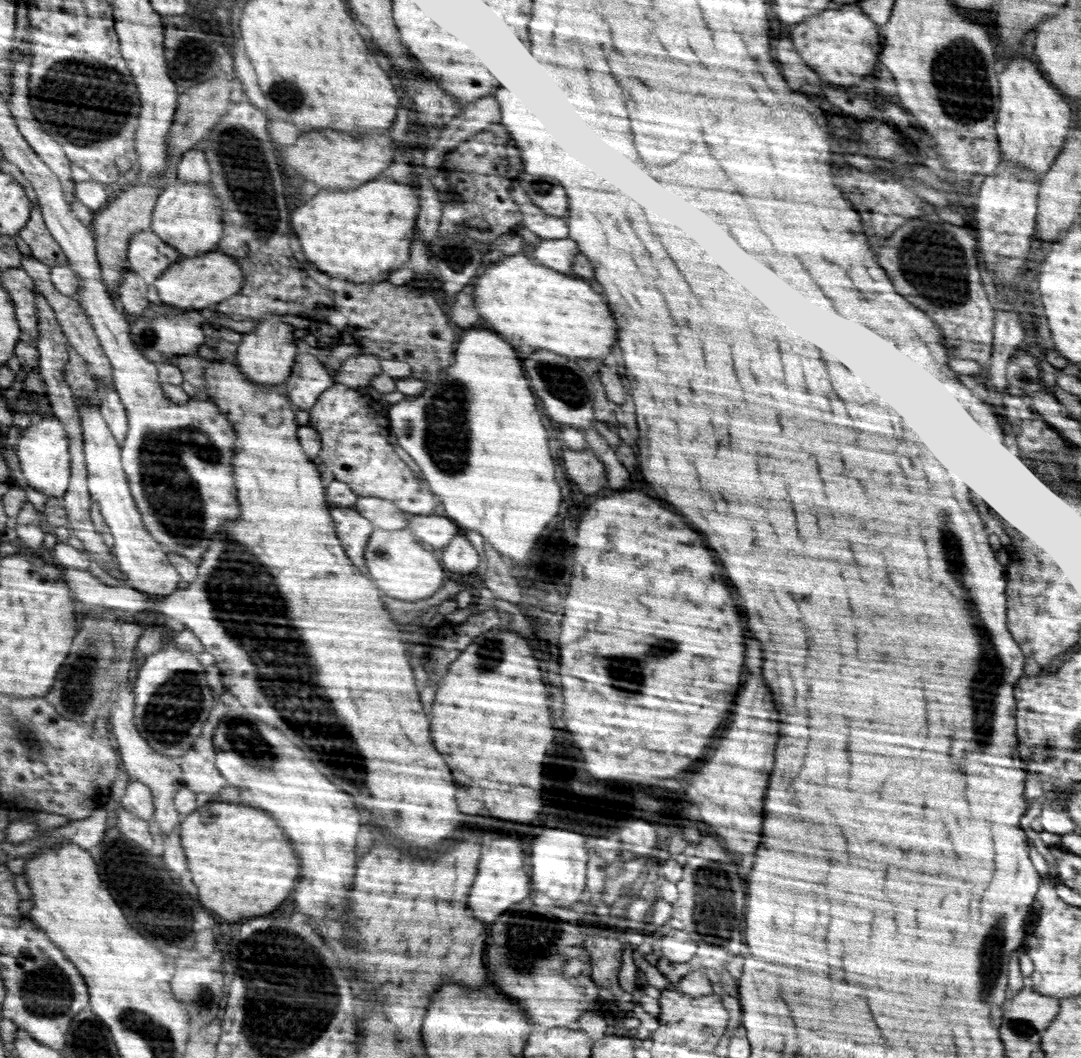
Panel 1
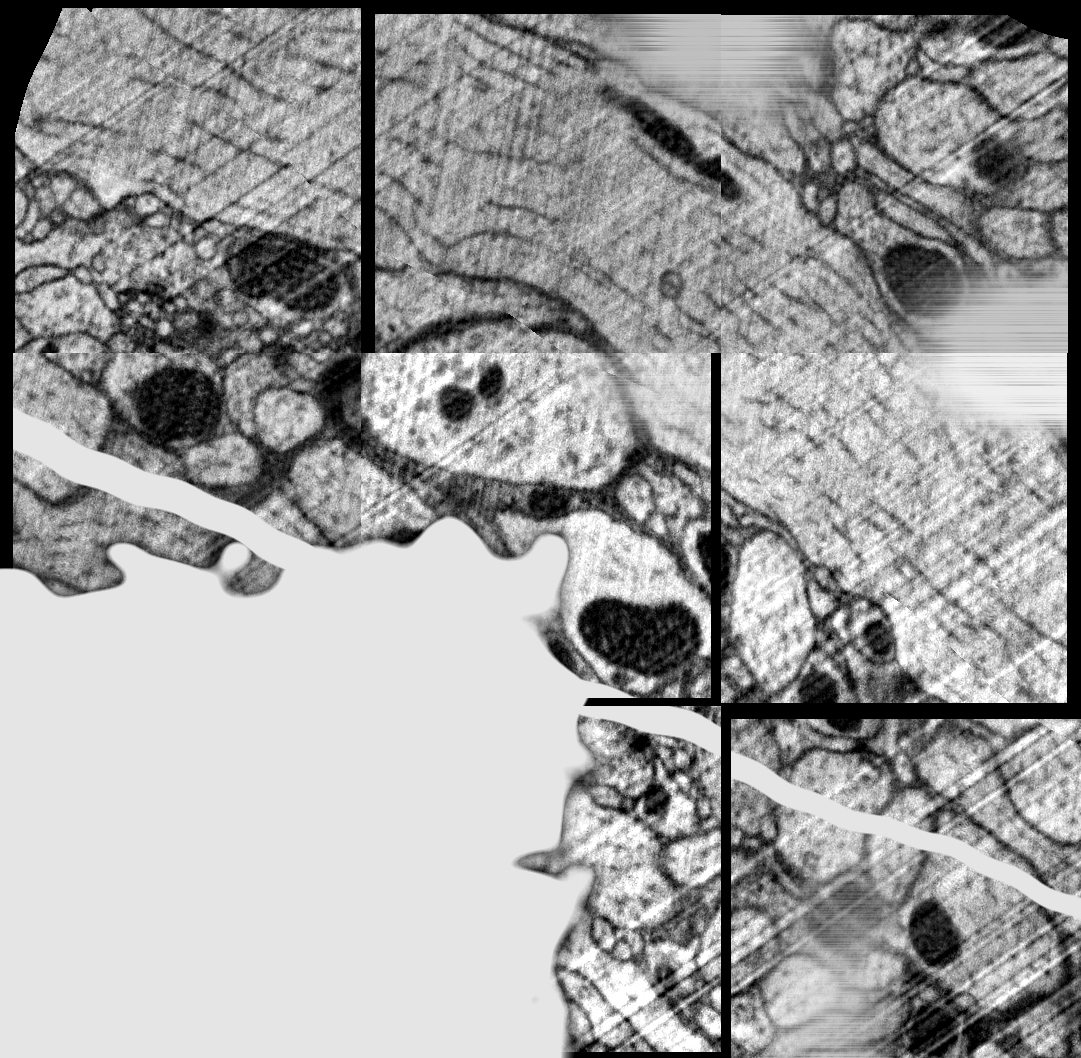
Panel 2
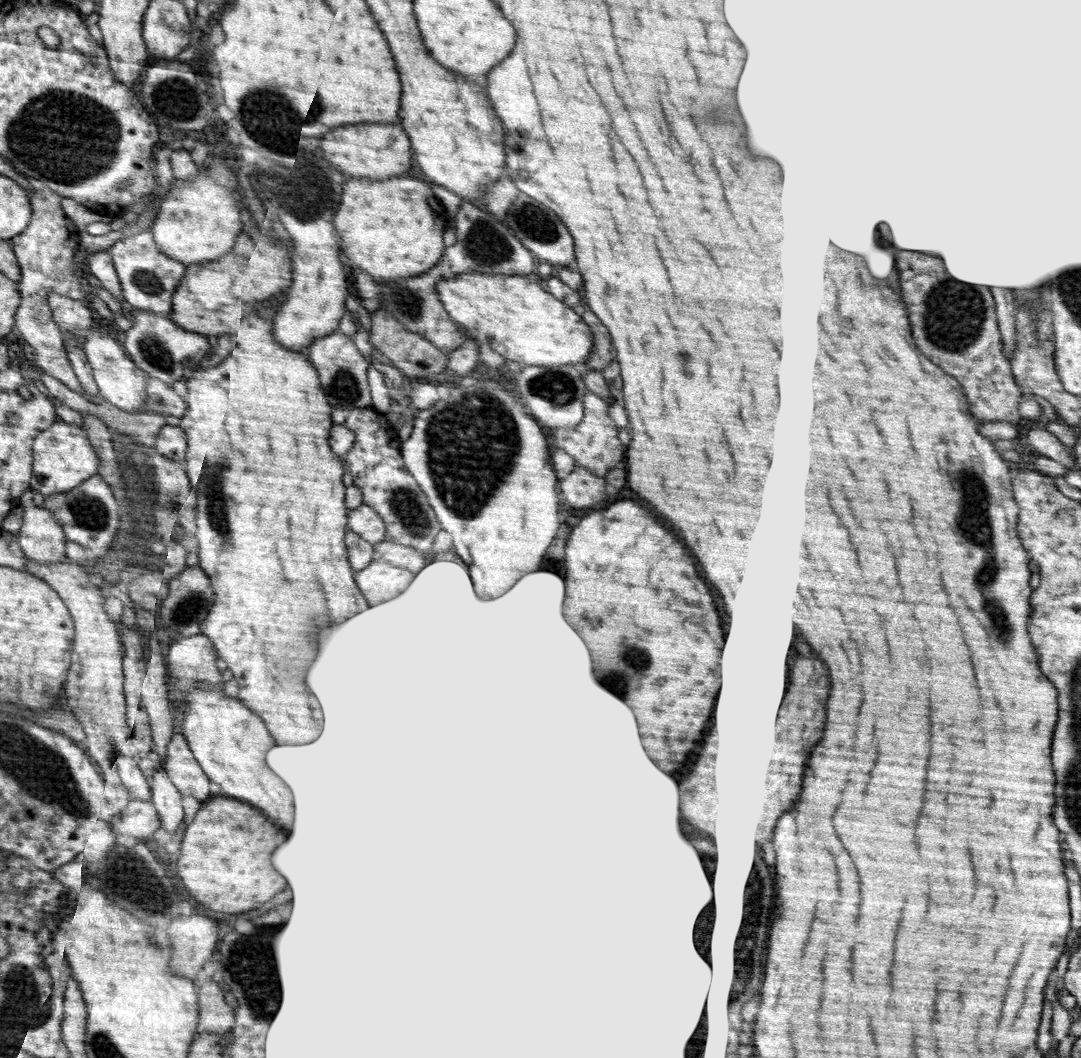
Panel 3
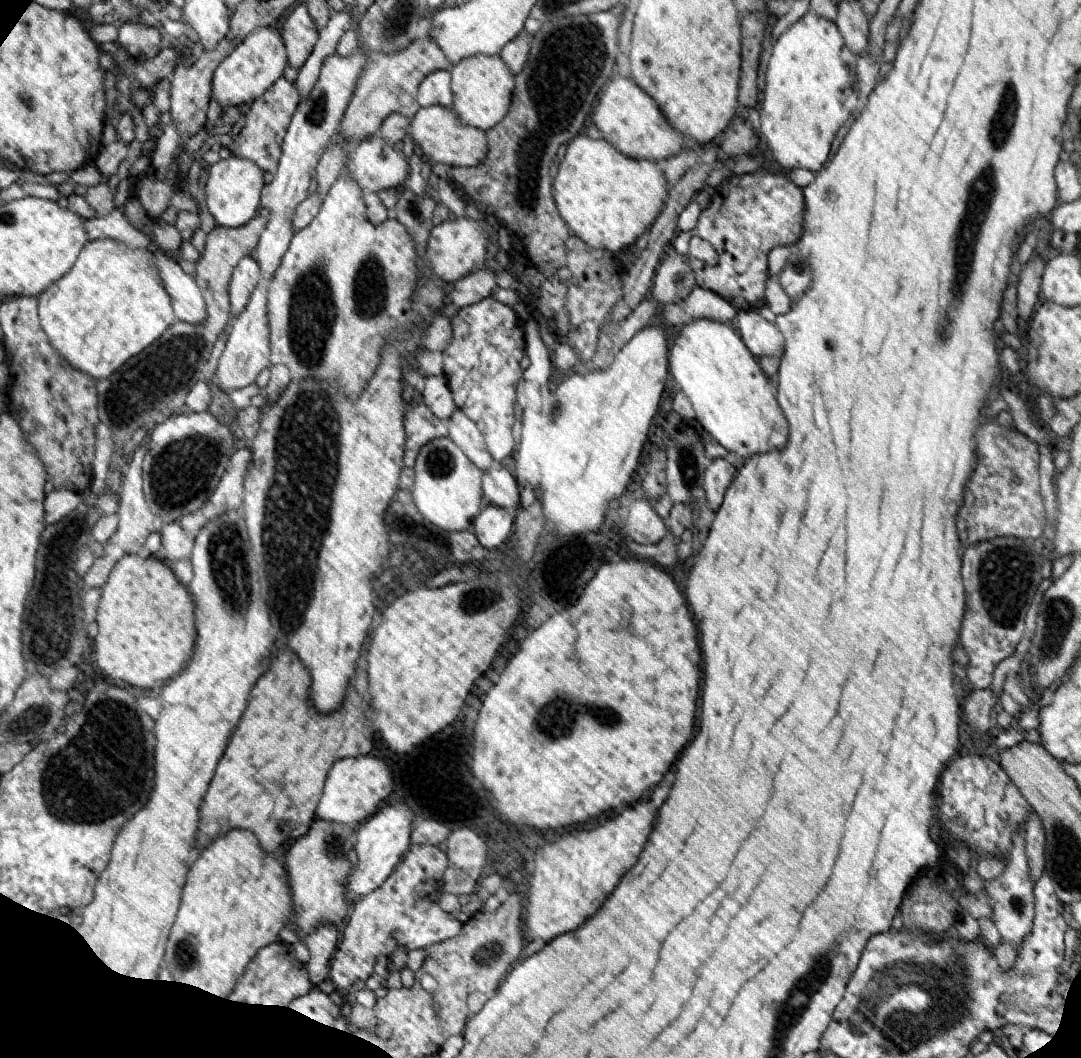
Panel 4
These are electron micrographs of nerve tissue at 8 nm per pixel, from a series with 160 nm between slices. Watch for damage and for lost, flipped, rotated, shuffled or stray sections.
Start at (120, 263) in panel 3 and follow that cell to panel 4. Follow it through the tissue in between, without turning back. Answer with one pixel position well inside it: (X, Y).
(436, 88)

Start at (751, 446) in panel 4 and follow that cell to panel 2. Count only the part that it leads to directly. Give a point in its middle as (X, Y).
(773, 628)

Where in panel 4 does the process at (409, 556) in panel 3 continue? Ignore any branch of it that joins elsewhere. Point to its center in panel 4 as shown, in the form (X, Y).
(499, 488)

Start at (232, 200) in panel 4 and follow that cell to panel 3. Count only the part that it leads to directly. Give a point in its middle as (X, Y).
(64, 456)

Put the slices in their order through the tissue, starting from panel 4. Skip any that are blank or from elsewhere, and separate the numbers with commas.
4, 1, 2, 3

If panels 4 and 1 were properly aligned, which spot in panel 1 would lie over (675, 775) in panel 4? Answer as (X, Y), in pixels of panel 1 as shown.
(754, 665)

